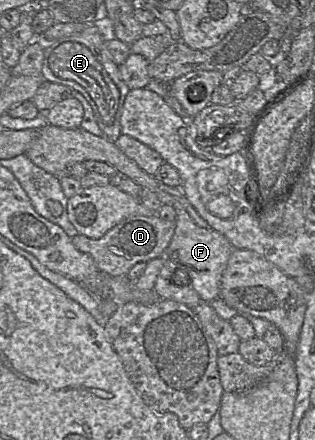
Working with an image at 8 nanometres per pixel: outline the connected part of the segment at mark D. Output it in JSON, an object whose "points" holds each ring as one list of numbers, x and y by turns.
{"points":[[158,215,129,216,110,229,100,239,88,238,77,234,72,237,73,245,90,255,97,267,110,276,124,276,139,262,148,262,165,255,176,227,175,221,165,221]]}

